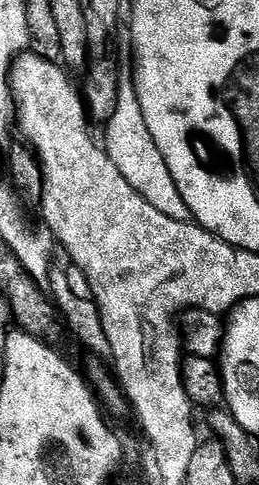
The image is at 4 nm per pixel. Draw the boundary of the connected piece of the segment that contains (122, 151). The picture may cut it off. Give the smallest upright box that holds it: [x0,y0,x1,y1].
[102,64,192,221]

